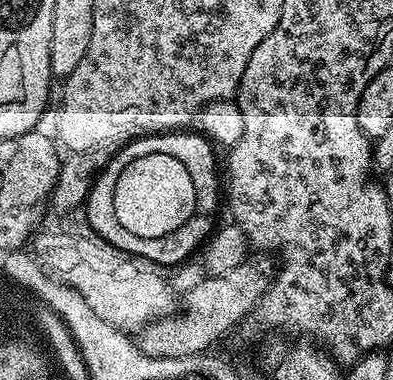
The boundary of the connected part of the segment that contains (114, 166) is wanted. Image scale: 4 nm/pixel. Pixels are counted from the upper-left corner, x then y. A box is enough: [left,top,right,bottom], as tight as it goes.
[103,129,222,217]

